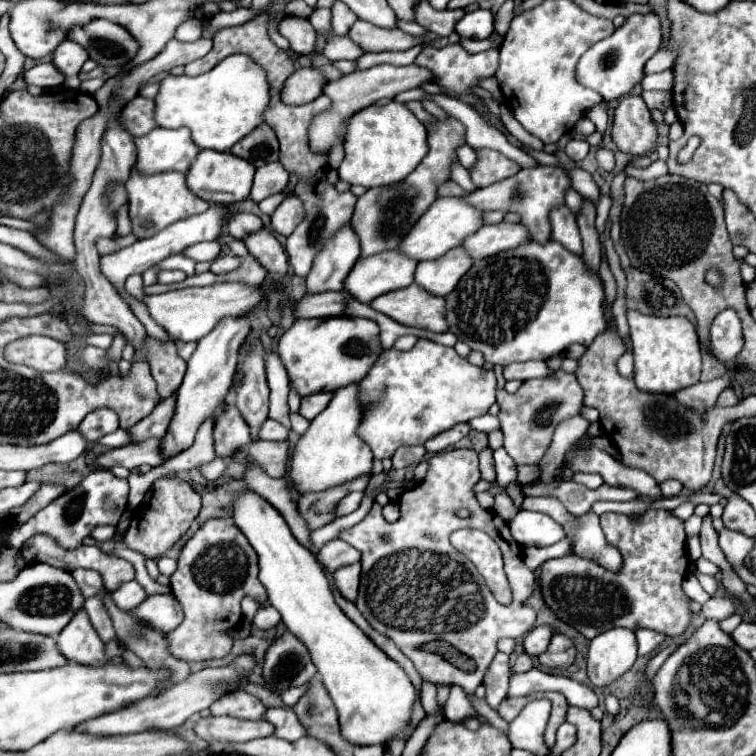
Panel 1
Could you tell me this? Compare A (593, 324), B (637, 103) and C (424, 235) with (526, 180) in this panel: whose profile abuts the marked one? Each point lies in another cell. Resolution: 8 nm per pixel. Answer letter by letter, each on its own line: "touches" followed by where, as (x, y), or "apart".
A: touches (541, 243)
B: apart
C: touches (473, 205)

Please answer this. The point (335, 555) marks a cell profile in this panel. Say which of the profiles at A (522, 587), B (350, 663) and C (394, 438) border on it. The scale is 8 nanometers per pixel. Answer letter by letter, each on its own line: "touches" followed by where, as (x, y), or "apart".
A: touches (352, 546)
B: touches (319, 564)
C: apart

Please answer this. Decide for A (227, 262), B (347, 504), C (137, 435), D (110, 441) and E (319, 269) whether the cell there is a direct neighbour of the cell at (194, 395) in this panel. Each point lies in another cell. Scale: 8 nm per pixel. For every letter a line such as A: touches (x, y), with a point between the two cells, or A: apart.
A: apart
B: apart
C: touches (171, 416)
D: apart
E: apart

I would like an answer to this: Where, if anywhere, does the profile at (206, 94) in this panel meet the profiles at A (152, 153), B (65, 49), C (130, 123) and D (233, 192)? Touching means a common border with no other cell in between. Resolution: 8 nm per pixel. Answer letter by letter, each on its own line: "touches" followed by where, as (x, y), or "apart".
A: touches (187, 128)
B: apart
C: touches (154, 113)
D: touches (215, 150)

